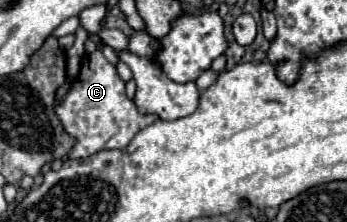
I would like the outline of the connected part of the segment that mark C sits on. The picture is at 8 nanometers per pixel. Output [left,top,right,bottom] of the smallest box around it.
[55,49,157,159]

